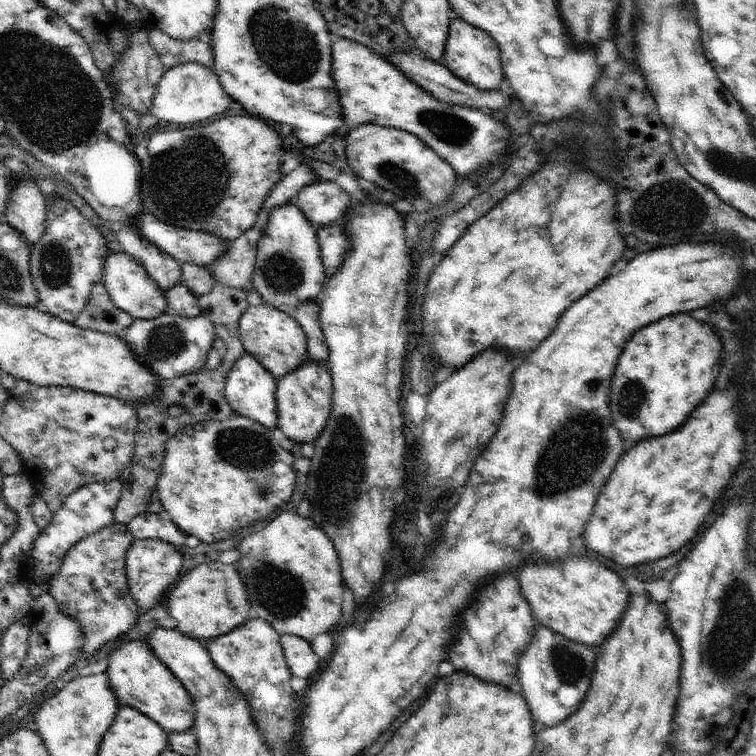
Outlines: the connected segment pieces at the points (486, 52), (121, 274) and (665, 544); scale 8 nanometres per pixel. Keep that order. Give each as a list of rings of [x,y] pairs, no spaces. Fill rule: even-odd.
[[[456,17],[449,24],[444,64],[456,78],[464,80],[466,84],[472,84],[484,92],[498,90],[503,78],[503,66],[501,63],[501,52],[498,44],[490,34],[464,22],[462,18]]]
[[[126,252],[110,253],[106,256],[101,283],[106,287],[112,302],[134,320],[154,320],[166,313],[168,302],[164,290],[158,286],[156,280],[150,278],[146,269]]]
[[[714,390],[702,402],[702,406],[690,414],[688,422],[682,424],[682,428],[666,436],[642,440],[634,448],[630,448],[620,458],[620,462],[616,464],[614,472],[610,474],[598,495],[594,512],[582,534],[586,548],[598,552],[608,560],[614,560],[618,566],[630,568],[666,558],[682,546],[686,546],[688,542],[692,542],[704,518],[710,514],[712,506],[722,496],[742,462],[744,436],[740,432],[740,422],[736,414],[738,396],[738,390]]]

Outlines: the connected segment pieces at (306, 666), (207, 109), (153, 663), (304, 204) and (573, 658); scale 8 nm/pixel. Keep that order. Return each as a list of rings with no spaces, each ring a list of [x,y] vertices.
[[[281,635],[282,650],[293,676],[312,678],[320,666],[320,658],[312,652],[307,640],[296,635]]]
[[[186,62],[186,64],[174,66],[170,70],[166,69],[154,92],[149,112],[166,122],[194,124],[194,122],[209,120],[214,114],[222,114],[230,107],[232,101],[232,97],[226,94],[218,75],[211,68],[202,66],[202,64]]]
[[[134,640],[120,646],[110,654],[107,670],[110,688],[121,706],[130,706],[146,714],[169,732],[188,732],[194,726],[196,708],[190,692],[156,656],[147,641]]]
[[[316,181],[305,186],[300,194],[294,198],[294,203],[302,209],[302,214],[306,220],[316,226],[316,228],[328,226],[337,218],[344,216],[344,212],[350,206],[350,194],[341,188],[335,181]]]
[[[536,621],[532,642],[526,648],[526,652],[522,652],[518,660],[518,672],[516,672],[523,696],[530,706],[534,720],[546,726],[554,726],[554,724],[564,722],[568,716],[572,716],[580,708],[582,702],[574,706],[566,706],[560,702],[558,690],[562,686],[576,686],[582,694],[586,694],[594,676],[594,662],[596,662],[596,652],[592,648],[586,648],[574,640],[568,640],[566,636],[546,626],[542,627],[542,624]]]

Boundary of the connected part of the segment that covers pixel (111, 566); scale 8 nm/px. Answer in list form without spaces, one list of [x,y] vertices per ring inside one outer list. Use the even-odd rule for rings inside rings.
[[[121,523],[108,524],[102,530],[89,534],[74,544],[62,558],[58,572],[48,581],[48,592],[54,597],[60,612],[67,614],[70,618],[74,617],[74,620],[78,620],[80,624],[80,630],[84,636],[81,655],[86,658],[94,657],[107,642],[127,634],[139,622],[138,606],[136,606],[136,600],[132,598],[125,569],[126,555],[134,539]]]

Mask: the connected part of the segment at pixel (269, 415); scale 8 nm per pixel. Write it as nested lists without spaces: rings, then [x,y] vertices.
[[[244,352],[228,372],[223,393],[228,404],[232,407],[234,415],[238,414],[255,420],[273,432],[277,428],[278,422],[276,391],[277,378],[270,374],[270,371],[267,371],[254,356]]]

